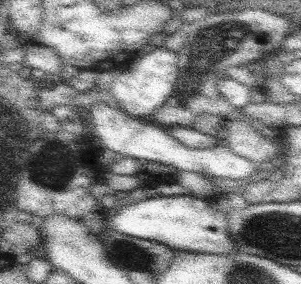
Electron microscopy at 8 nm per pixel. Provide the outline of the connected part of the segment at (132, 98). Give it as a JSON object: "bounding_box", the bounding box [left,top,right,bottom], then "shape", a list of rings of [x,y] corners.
{"bounding_box":[112,43,179,123],"shape":[[[156,43],[154,51],[148,52],[142,59],[139,59],[131,69],[122,72],[118,71],[115,74],[115,80],[112,82],[112,93],[113,96],[115,96],[115,100],[117,100],[117,104],[119,104],[118,107],[120,107],[126,115],[141,122],[154,123],[149,122],[149,118],[153,118],[155,112],[157,112],[157,110],[171,98],[171,94],[175,92],[177,79],[179,77],[178,74],[177,52],[169,51],[169,49],[165,49],[165,47],[161,47]]]}

